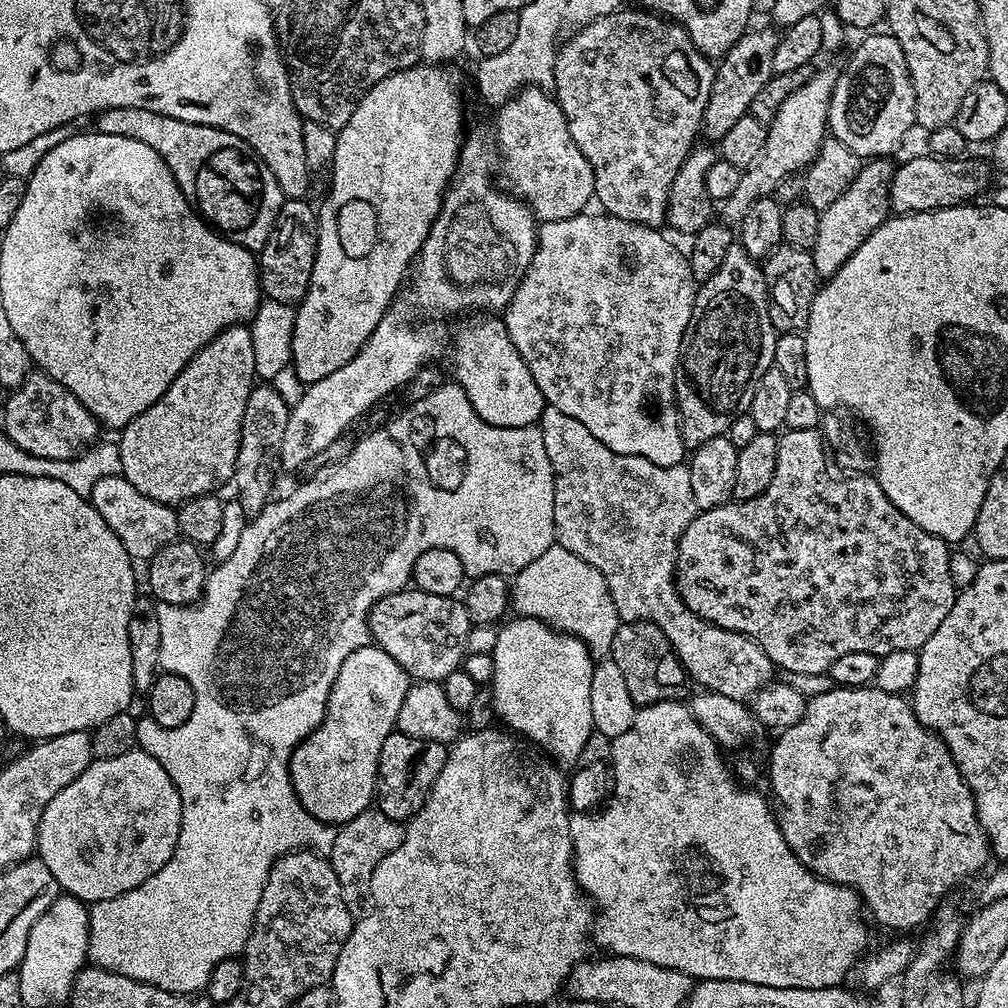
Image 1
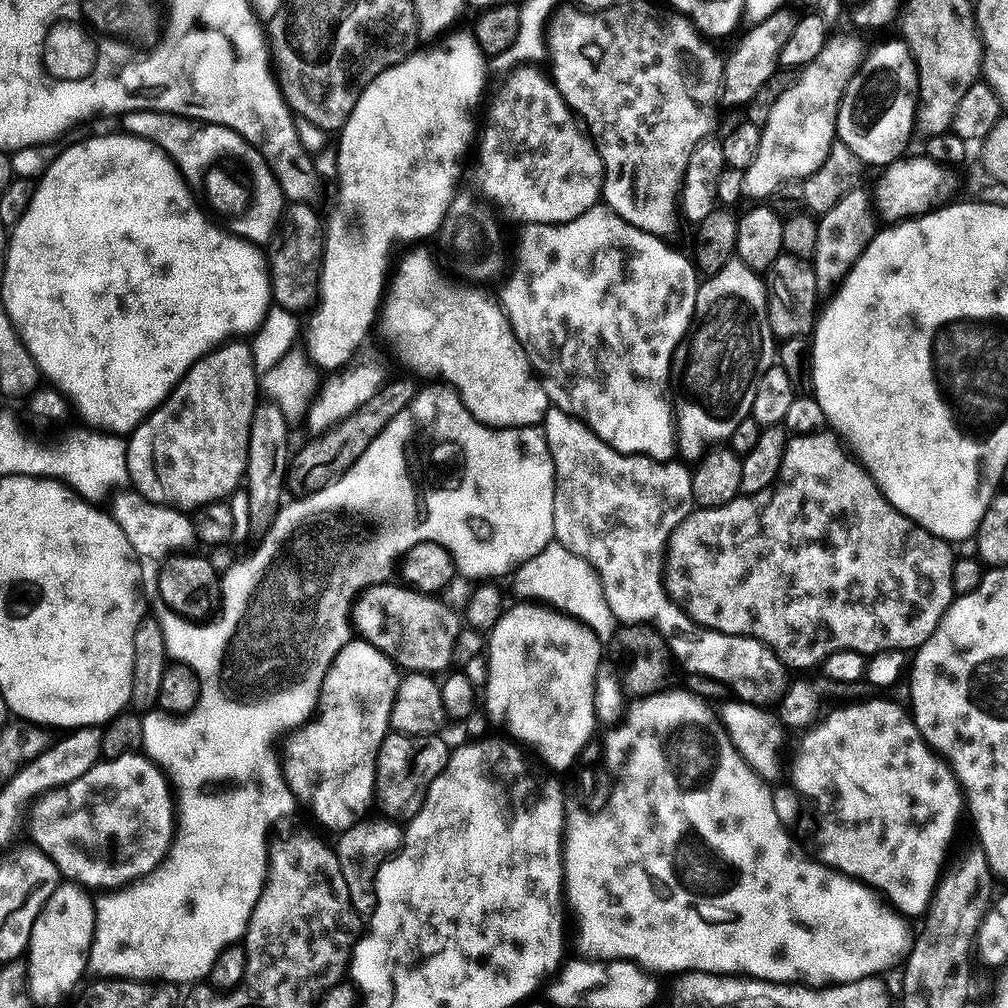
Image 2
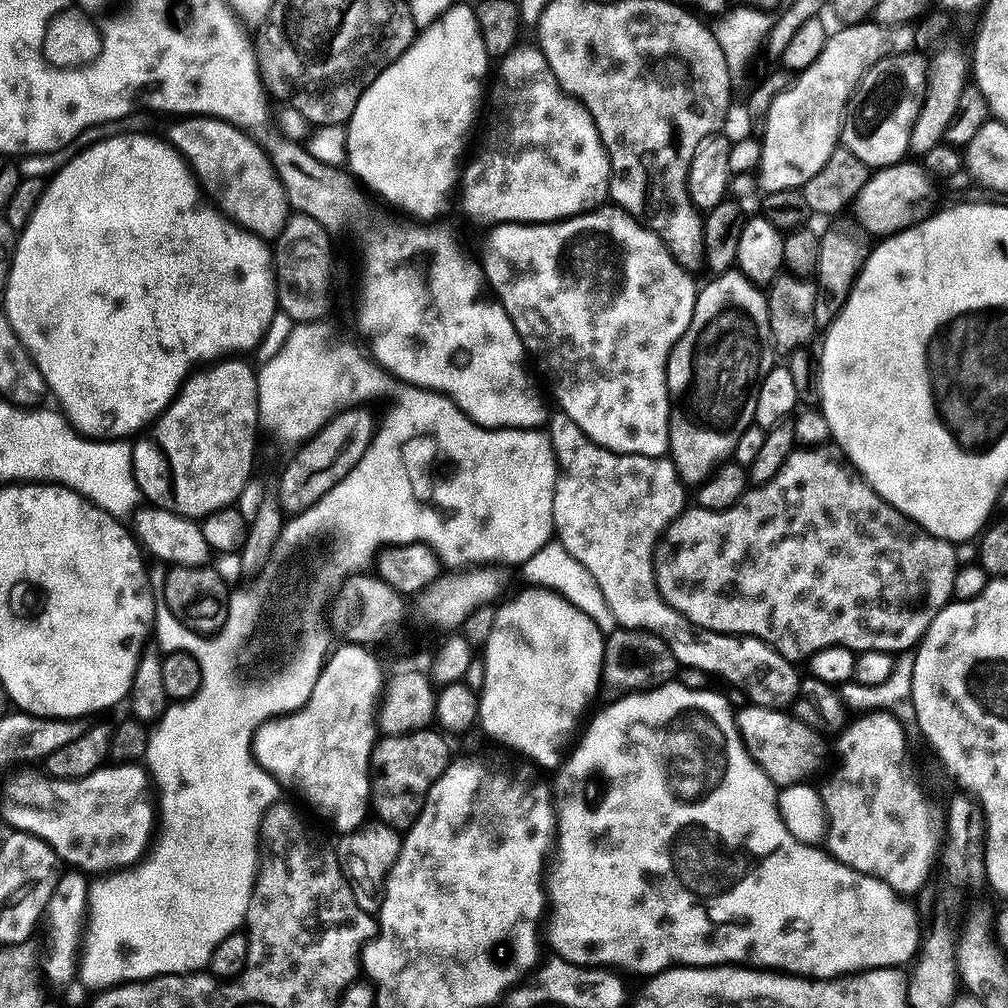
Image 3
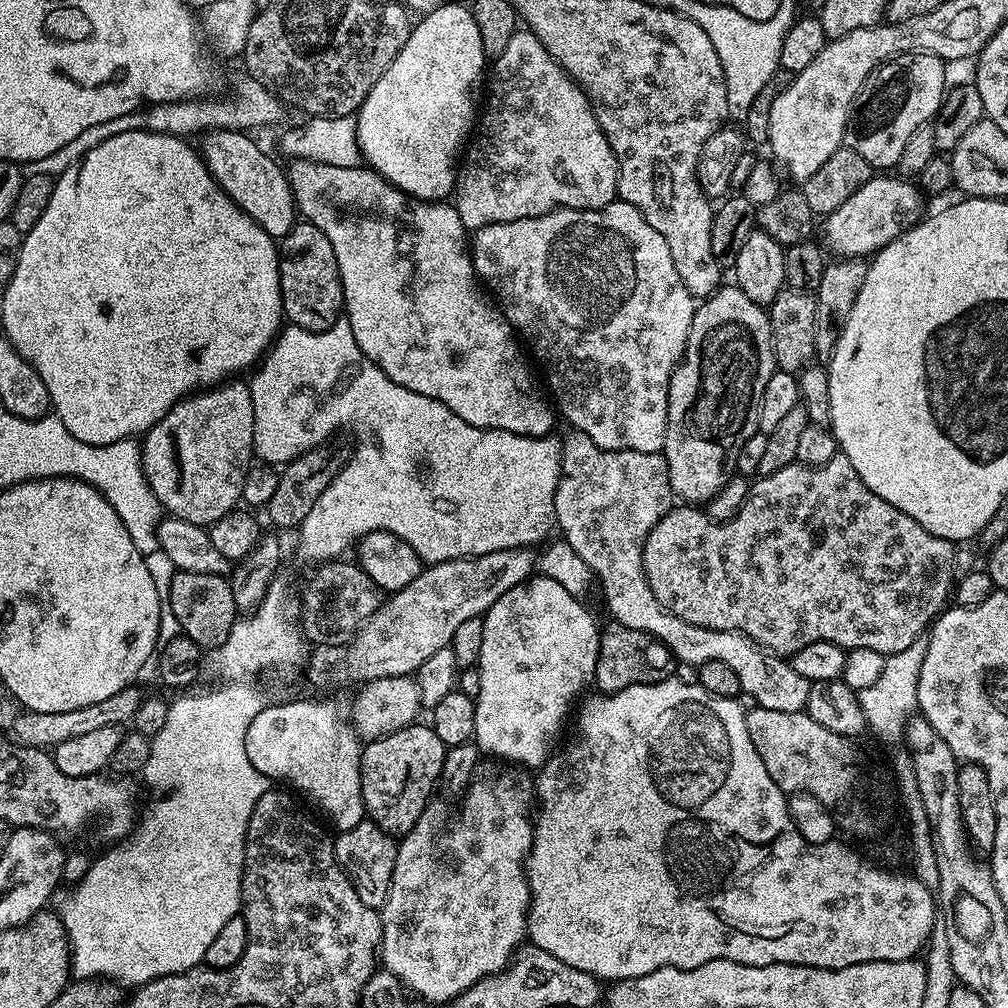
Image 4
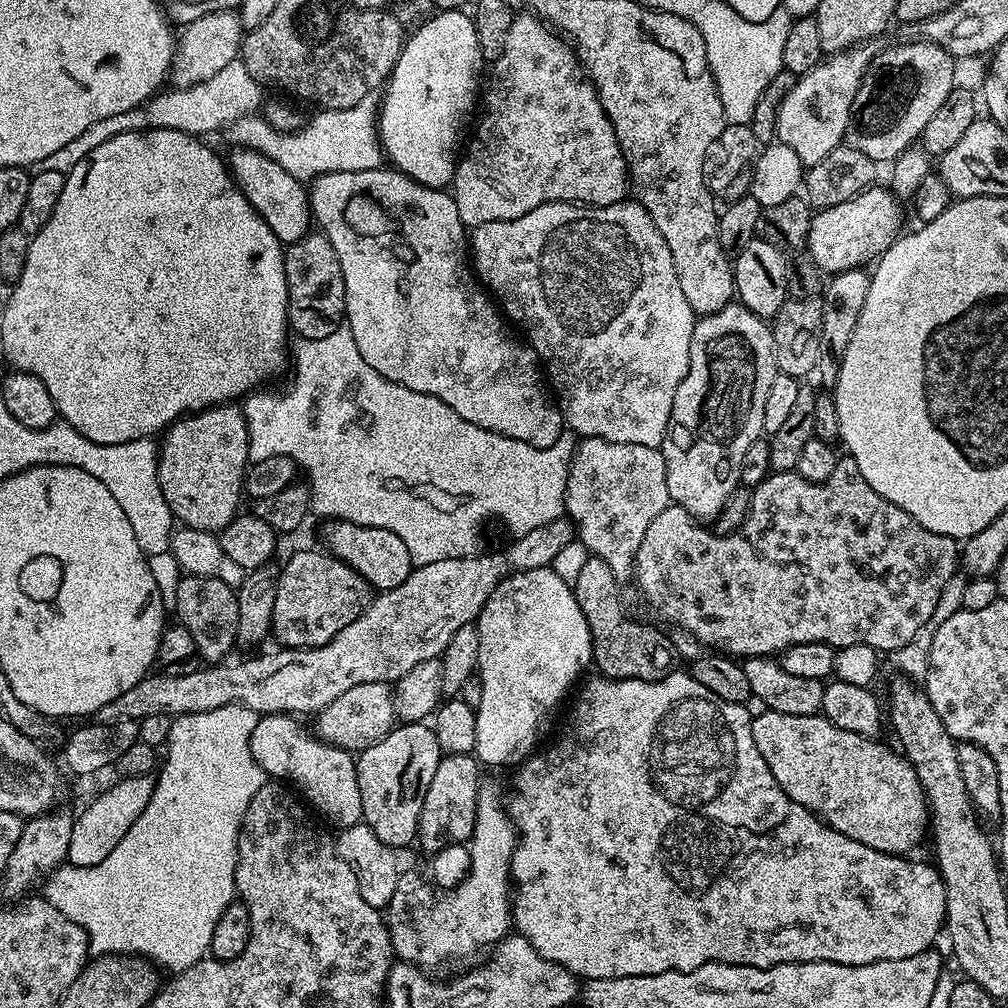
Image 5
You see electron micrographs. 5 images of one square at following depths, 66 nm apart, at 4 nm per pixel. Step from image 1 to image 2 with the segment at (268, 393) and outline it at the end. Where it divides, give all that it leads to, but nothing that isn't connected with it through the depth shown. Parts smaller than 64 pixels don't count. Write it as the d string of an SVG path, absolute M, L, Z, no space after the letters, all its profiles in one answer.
M271 402L257 403L254 418L250 422L250 446L248 447L248 470L246 473L246 489L249 494L249 530L251 535L256 536L256 538L263 537L282 507L280 491L282 493L285 491L288 465L290 463L288 428L290 428L289 423Z

